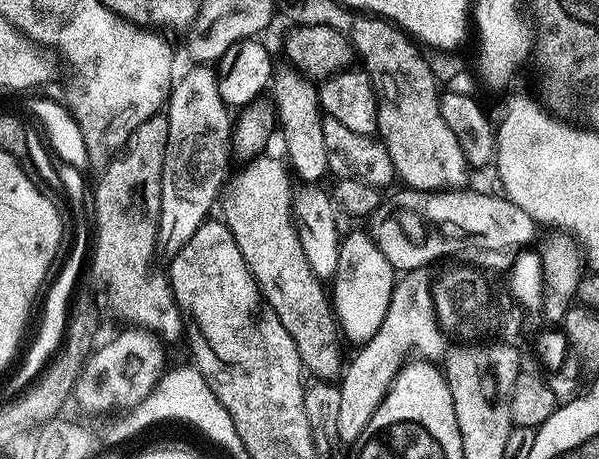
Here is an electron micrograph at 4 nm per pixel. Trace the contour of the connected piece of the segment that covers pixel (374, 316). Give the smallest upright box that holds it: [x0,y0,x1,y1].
[332,231,395,345]

